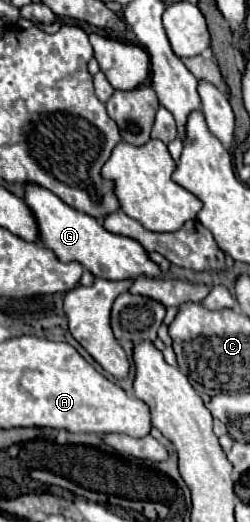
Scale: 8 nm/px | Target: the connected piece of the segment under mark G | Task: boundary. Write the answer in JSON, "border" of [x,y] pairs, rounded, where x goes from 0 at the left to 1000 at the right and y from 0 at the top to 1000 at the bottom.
{"border":[[[104,354],[104,393],[128,400],[152,423],[168,469],[208,477],[240,500],[312,500],[336,515],[400,534],[544,534],[560,527],[600,527],[608,534],[664,531],[664,523],[648,523],[648,515],[584,489],[576,473],[544,458],[424,443],[400,423],[288,400],[208,366],[152,354]]]}

